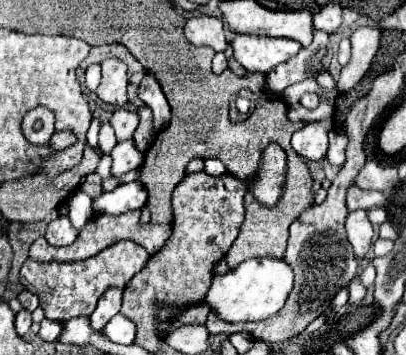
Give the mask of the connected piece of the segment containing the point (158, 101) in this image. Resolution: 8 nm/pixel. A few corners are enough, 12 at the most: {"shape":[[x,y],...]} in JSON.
{"shape":[[145,75],[139,99],[153,109],[155,131],[169,123],[169,103],[153,75]]}

